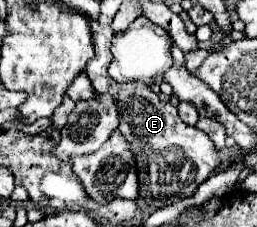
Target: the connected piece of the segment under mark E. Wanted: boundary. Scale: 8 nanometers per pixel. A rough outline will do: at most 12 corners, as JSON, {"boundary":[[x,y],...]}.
{"boundary":[[91,16],[85,72],[119,106],[139,196],[191,196],[219,168],[205,132],[149,86],[111,80],[114,31]]}

